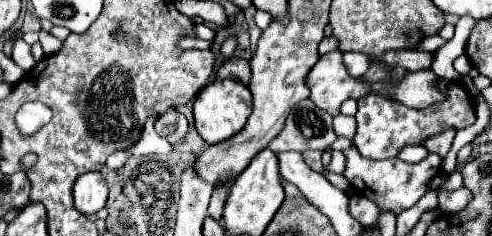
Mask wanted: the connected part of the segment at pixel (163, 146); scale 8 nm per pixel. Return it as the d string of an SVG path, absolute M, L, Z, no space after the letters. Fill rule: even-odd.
M148 118L148 122L146 122L146 126L144 126L144 132L142 132L140 140L126 150L128 156L154 154L154 152L172 152L172 150L174 150L168 140L162 140L162 138L156 134L156 130L154 130L154 118ZM148 122L152 122L152 124L148 124Z

